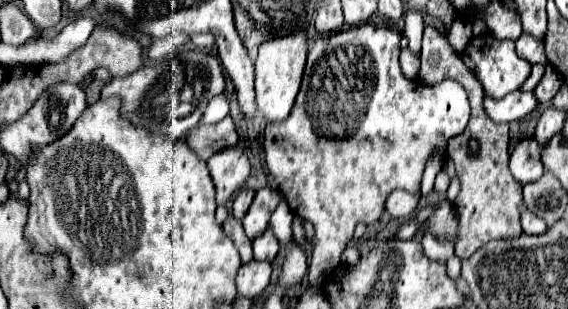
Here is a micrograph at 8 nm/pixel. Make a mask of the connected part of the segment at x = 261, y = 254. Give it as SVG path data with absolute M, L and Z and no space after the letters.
M268 227L266 233L256 237L252 241L252 245L254 245L254 259L256 261L272 261L278 255L278 249L280 249L278 239L274 239L274 233L270 231L270 227Z

